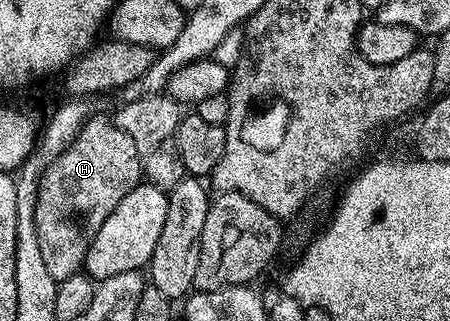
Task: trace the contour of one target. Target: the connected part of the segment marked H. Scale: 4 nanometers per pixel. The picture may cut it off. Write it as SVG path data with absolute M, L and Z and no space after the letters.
M101 115L90 116L67 150L47 166L38 181L35 234L39 234L43 263L57 281L84 269L87 250L99 234L99 226L143 180L143 157L135 150L135 142L110 117L108 120Z

